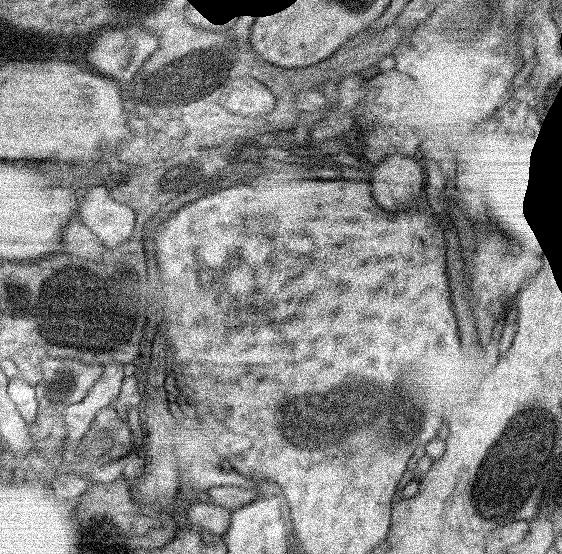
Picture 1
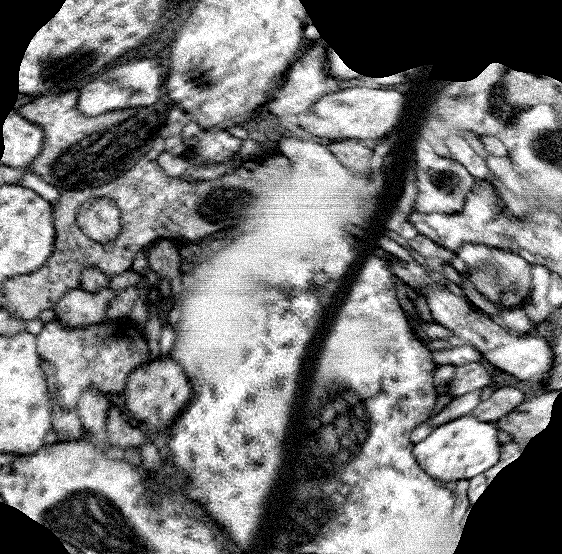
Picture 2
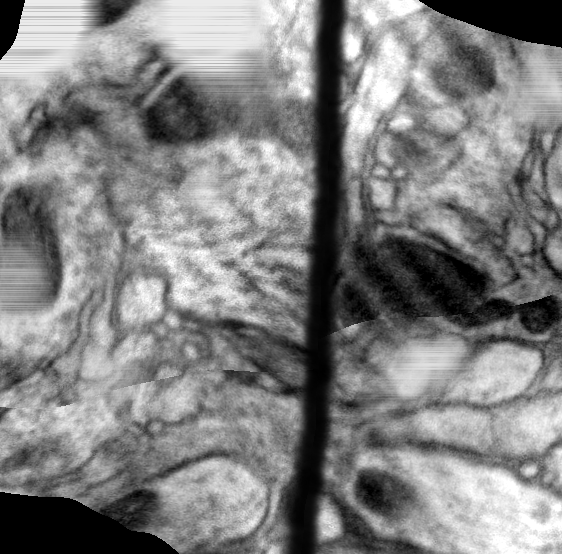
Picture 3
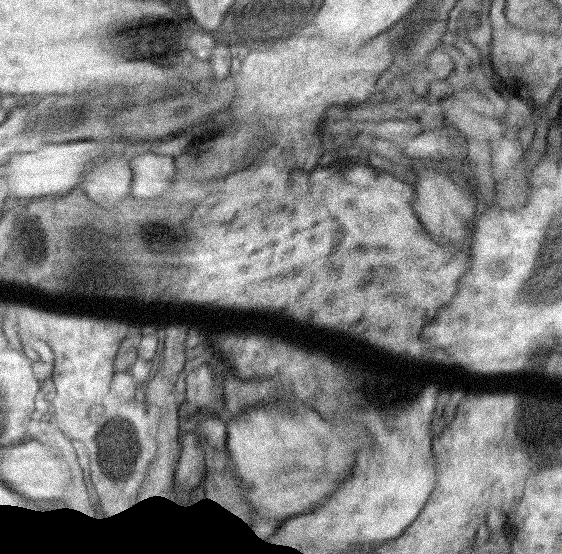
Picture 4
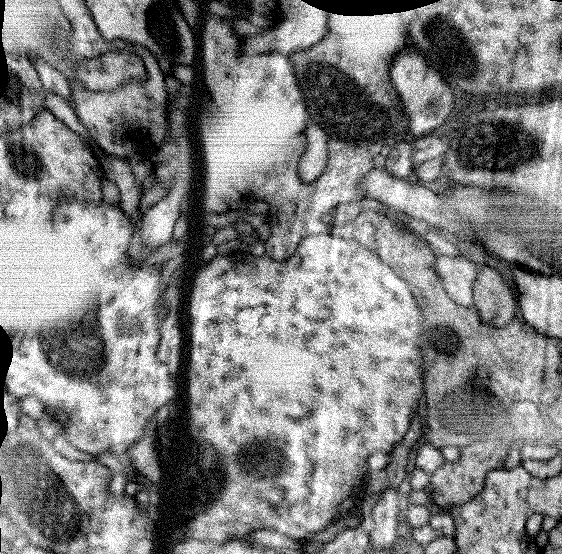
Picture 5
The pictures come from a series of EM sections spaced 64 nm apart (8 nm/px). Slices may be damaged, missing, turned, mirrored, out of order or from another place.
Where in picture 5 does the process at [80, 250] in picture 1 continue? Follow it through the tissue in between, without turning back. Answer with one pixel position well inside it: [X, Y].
[493, 300]

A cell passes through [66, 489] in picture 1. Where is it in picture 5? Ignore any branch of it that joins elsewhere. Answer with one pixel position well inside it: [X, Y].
[441, 550]

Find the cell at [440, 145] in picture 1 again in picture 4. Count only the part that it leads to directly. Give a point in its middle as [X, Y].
[468, 122]

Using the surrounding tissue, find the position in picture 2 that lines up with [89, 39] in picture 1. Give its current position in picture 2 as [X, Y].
[135, 50]

